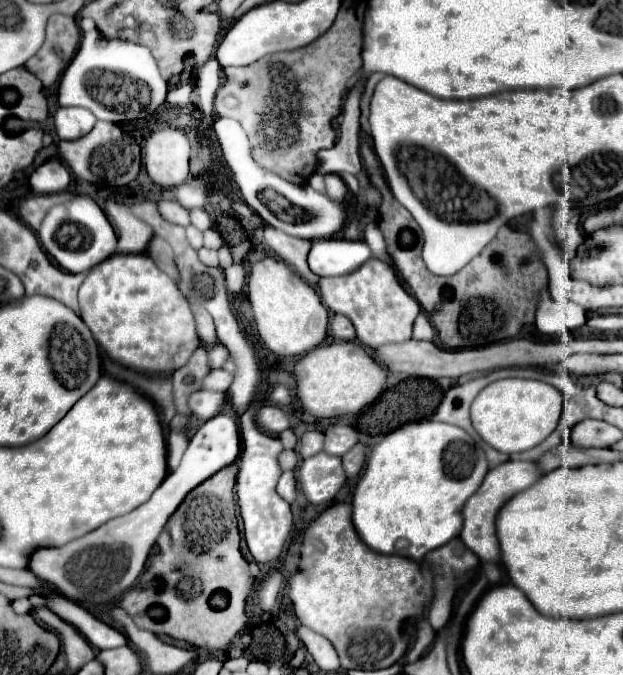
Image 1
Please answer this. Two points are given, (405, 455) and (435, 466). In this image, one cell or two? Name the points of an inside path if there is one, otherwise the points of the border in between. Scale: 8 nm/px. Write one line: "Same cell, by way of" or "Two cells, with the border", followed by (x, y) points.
Same cell, by way of (409, 462)

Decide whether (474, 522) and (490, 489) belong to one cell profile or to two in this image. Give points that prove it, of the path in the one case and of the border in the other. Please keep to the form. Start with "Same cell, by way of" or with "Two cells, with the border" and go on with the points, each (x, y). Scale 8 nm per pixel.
Same cell, by way of (484, 507)

